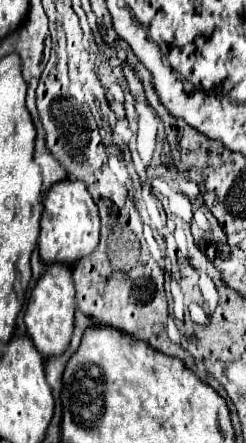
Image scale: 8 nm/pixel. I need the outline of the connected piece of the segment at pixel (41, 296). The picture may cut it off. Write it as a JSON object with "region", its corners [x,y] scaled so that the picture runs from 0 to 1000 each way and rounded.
{"region":[[[195,596],[130,655],[98,709],[114,758],[130,763],[146,790],[163,790],[179,808],[252,799],[276,786],[301,740],[301,700],[309,700],[309,677],[301,677],[293,605],[276,596]]]}

